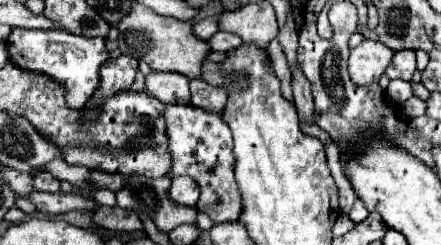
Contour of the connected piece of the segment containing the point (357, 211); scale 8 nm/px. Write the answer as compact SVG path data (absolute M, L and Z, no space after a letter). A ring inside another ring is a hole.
M356 200L348 216L350 216L350 220L352 220L354 224L358 224L358 222L362 222L362 220L364 220L368 214L370 214L370 212L368 212L368 210L366 210L366 206L362 204L362 200Z

